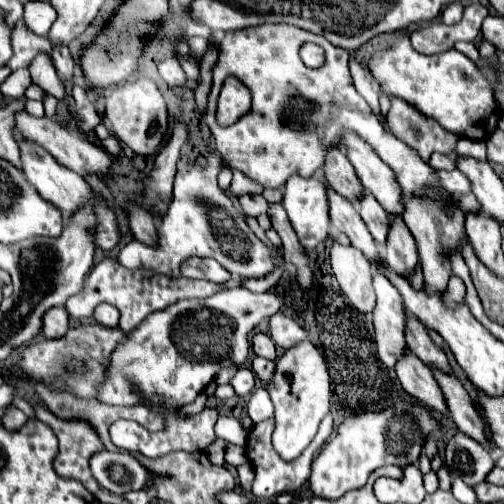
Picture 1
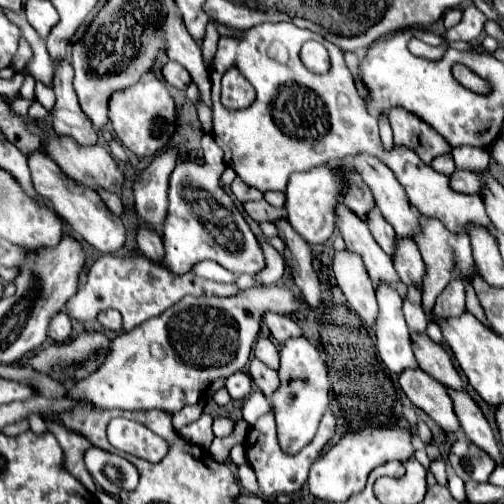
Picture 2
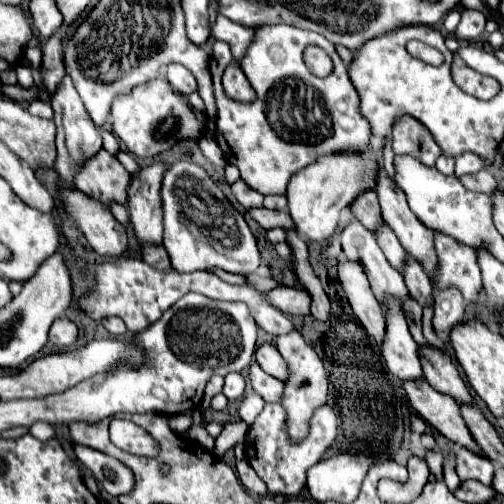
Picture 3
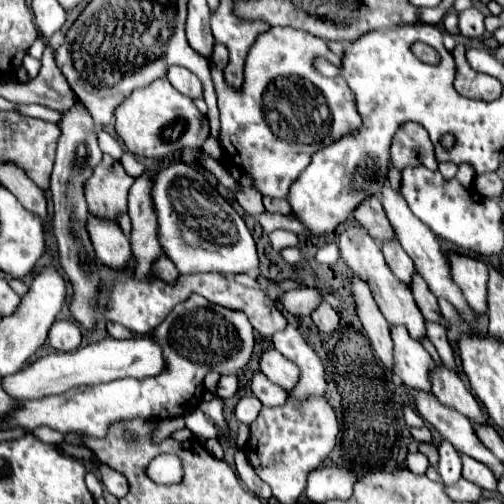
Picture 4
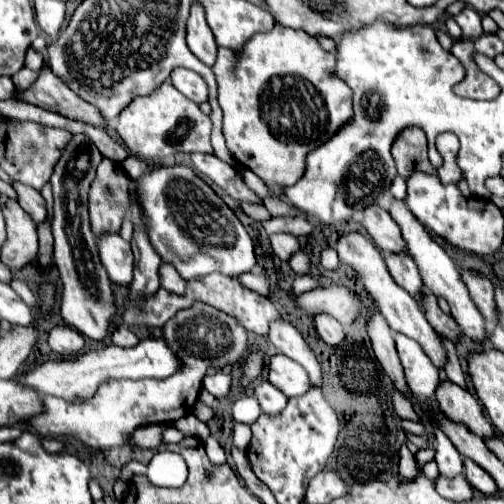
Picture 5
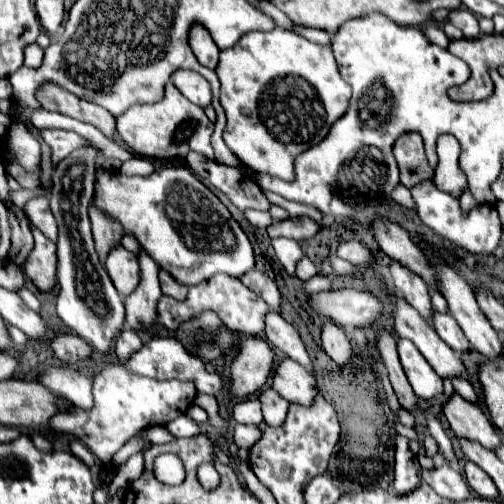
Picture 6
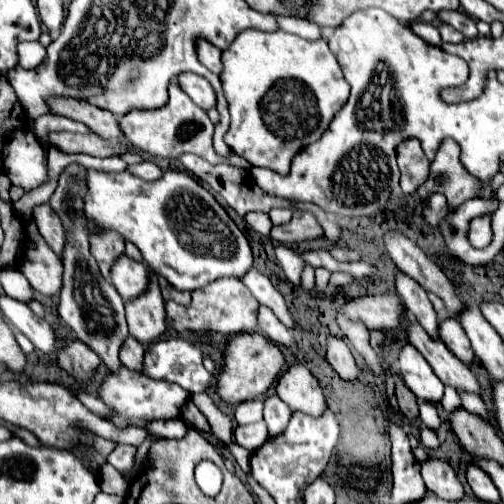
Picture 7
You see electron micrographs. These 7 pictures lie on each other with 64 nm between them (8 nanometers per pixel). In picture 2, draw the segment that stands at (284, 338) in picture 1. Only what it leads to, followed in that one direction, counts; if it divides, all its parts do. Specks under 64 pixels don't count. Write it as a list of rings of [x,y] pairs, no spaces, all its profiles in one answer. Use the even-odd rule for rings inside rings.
[[[268,312],[268,314],[264,316],[264,322],[266,322],[268,330],[270,330],[270,336],[272,336],[278,344],[284,344],[284,342],[290,340],[290,338],[302,336],[300,326],[298,326],[292,318],[288,318],[288,316],[282,316],[282,314],[276,314],[276,312]]]

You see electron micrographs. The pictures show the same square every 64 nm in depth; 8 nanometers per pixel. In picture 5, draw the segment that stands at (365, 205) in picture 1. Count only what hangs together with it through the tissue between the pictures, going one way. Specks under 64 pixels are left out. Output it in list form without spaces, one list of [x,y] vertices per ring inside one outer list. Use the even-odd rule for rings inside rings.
[[[388,254],[386,266],[388,266],[388,272],[392,274],[392,278],[418,300],[424,284],[420,280],[420,274],[416,272],[414,260],[406,254]]]

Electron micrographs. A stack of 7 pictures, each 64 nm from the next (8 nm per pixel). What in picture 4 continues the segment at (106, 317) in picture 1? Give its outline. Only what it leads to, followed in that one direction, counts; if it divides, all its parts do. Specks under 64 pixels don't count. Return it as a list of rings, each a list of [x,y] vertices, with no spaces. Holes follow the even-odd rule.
[[[106,322],[106,330],[112,338],[118,338],[118,340],[124,340],[124,338],[132,338],[132,332],[128,328],[124,328],[122,324],[116,324],[116,322]]]

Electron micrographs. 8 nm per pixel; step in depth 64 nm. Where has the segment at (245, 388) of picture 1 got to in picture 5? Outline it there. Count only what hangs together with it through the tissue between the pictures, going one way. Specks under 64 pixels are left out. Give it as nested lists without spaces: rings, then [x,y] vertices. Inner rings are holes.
[[[218,372],[216,376],[204,376],[204,388],[214,396],[228,396],[232,386],[232,376]]]

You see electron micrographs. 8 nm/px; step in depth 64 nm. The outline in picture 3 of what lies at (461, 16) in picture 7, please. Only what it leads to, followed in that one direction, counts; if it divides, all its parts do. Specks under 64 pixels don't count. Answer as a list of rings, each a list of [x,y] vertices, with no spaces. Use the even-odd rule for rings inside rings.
[[[462,10],[462,20],[456,28],[456,38],[458,40],[474,40],[480,38],[484,34],[484,24],[486,24],[486,16],[478,10]]]

